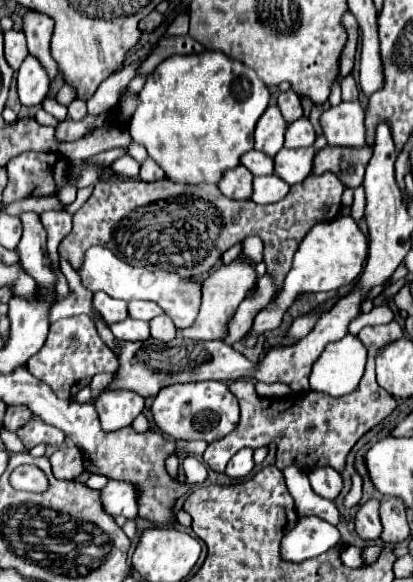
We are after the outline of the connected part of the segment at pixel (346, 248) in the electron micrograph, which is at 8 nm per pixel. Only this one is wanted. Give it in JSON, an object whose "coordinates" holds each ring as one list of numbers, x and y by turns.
{"coordinates":[[339,214,331,222,315,224,313,230,309,230,309,234,299,244,299,250,293,256,293,266,291,266,289,274,285,276,285,282,283,282,283,288,281,288,279,296,275,298,273,304,269,304,263,312,257,314,255,324,253,324,247,340,243,342,243,346,253,348,261,334,279,328,283,316,287,314,287,310,291,308,291,304,295,302,295,298,299,294,305,294,305,292,329,292,329,290,337,290,341,286,353,284,359,278,361,270,363,270,363,264,367,260,367,252,369,252,367,238,361,232,359,224,351,216]]}

